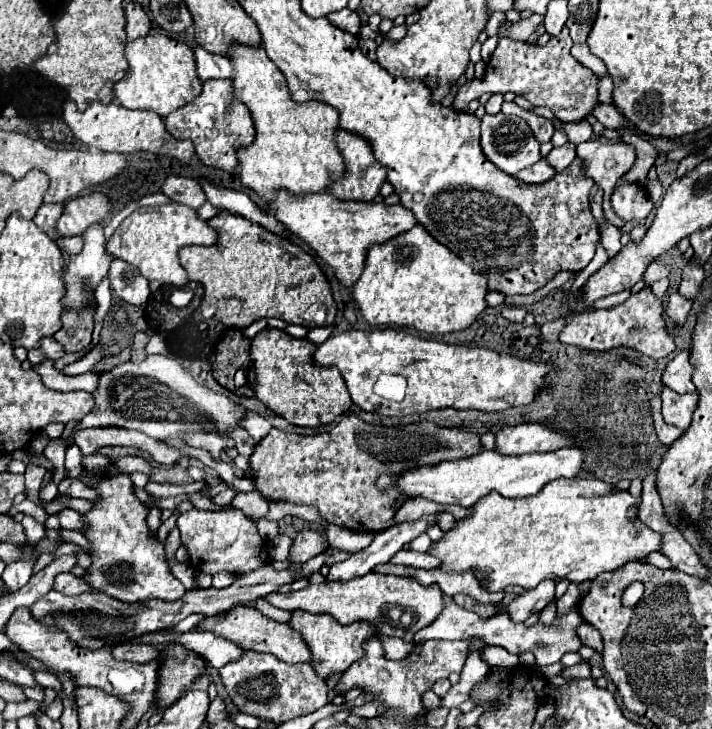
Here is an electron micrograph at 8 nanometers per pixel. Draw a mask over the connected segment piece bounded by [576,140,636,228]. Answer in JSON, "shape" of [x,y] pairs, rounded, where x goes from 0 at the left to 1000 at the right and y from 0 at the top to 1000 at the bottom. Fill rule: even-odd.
{"shape":[[[826,192],[809,200],[809,211],[820,217],[823,236],[829,239],[829,244],[834,244],[837,255],[848,261],[846,284],[850,299],[872,313],[879,305],[862,292],[857,266],[862,261],[862,252],[890,228],[893,206],[876,195],[854,198],[843,192]]]}

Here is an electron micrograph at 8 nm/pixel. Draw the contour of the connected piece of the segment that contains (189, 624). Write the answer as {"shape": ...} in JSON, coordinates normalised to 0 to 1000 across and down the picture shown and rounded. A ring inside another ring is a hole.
{"shape":[[[270,842],[270,845],[264,845],[261,850],[256,850],[247,861],[239,861],[239,864],[247,864],[247,867],[264,867],[264,864],[272,864],[284,850],[287,850],[284,842]]]}

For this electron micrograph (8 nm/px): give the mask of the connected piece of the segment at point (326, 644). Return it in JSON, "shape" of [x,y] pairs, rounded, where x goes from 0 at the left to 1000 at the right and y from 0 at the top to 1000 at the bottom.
{"shape":[[[427,837],[410,840],[407,859],[413,864],[419,864],[427,872],[427,878],[433,881],[438,900],[444,903],[441,919],[449,922],[452,930],[458,930],[463,925],[478,925],[478,922],[489,919],[489,914],[503,908],[511,900],[511,889],[508,889],[511,878],[517,878],[528,870],[528,859],[522,859],[520,853],[506,850],[506,853],[494,853],[494,856],[478,856],[463,842],[435,842]]]}

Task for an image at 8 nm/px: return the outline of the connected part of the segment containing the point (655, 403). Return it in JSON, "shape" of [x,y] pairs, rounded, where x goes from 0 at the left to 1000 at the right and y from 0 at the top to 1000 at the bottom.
{"shape":[[[921,543],[921,546],[916,546],[916,565],[919,565],[919,586],[924,601],[927,601],[927,606],[930,609],[935,609],[935,612],[944,612],[958,595],[961,595],[961,590],[955,590],[948,584],[935,582],[933,576],[930,576],[928,568],[928,549]]]}

